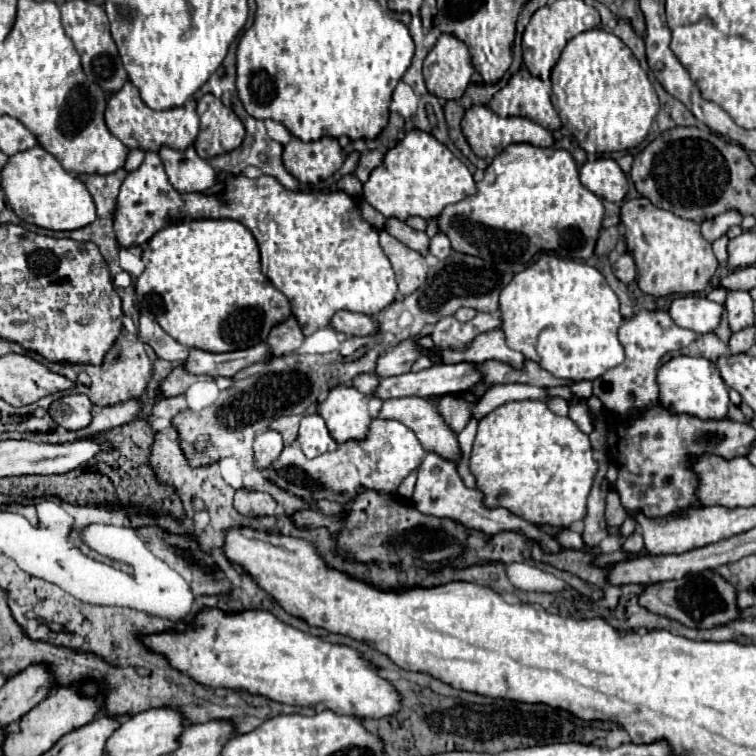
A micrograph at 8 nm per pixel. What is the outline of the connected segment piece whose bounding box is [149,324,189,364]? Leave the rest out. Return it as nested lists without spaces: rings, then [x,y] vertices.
[[[155,324],[155,334],[149,340],[149,344],[157,352],[159,358],[169,360],[173,364],[183,364],[185,358],[189,358],[189,348],[179,344],[177,340],[173,340],[169,334],[165,334],[159,324]]]

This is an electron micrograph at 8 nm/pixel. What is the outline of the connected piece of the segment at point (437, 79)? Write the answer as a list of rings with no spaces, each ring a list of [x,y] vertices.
[[[441,34],[425,58],[423,74],[433,96],[443,100],[461,98],[473,74],[467,46],[451,34]]]

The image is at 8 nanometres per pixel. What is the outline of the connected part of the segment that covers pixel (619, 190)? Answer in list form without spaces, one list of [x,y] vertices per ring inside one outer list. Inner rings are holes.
[[[599,158],[581,166],[581,184],[607,202],[619,202],[627,194],[627,176],[611,158]]]

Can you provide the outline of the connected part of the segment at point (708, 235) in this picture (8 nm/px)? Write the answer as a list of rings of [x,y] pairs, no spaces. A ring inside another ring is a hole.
[[[727,210],[719,216],[715,216],[713,220],[705,220],[701,224],[701,236],[707,240],[707,242],[715,242],[717,238],[721,238],[723,234],[727,234],[727,230],[731,226],[737,226],[741,224],[743,216],[739,214],[739,210]]]

